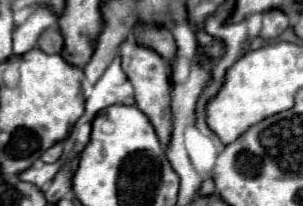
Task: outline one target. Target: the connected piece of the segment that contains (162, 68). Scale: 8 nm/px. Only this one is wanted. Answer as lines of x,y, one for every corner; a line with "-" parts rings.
126,40
120,46
120,56
122,56
122,68
128,76
128,80
134,86
134,98
136,98
136,106
150,118
158,140
162,142
162,146
166,146
170,142
172,136
172,110
170,110
170,82
168,82
168,62
156,54
154,50
142,48
132,40

